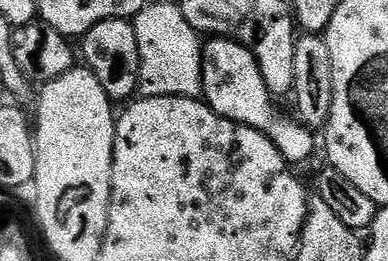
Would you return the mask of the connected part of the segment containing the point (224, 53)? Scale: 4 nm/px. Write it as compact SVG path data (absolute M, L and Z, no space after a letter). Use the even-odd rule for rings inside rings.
M211 36L202 50L202 68L204 100L220 116L252 127L272 139L272 143L278 148L280 155L284 155L287 163L306 161L313 155L315 134L293 116L278 117L278 109L274 106L276 98L264 83L258 60L250 49L244 48L239 41L231 38Z

